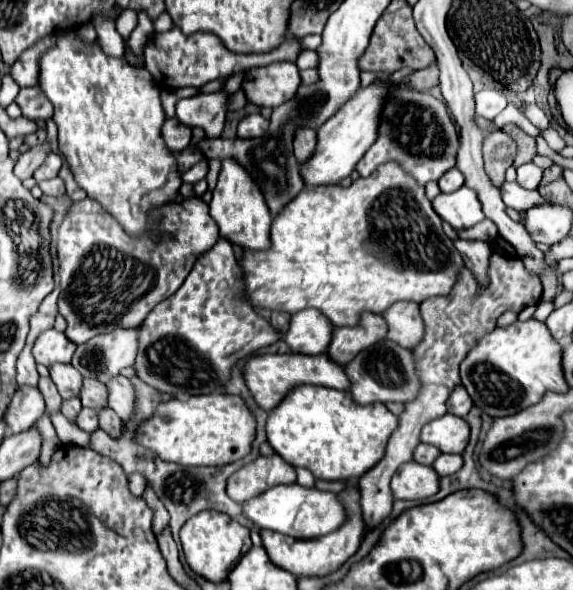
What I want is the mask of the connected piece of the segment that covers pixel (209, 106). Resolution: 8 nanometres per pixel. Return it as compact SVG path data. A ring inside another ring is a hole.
M208 93L180 99L176 103L176 117L190 127L202 127L206 137L220 137L226 121L226 93Z

